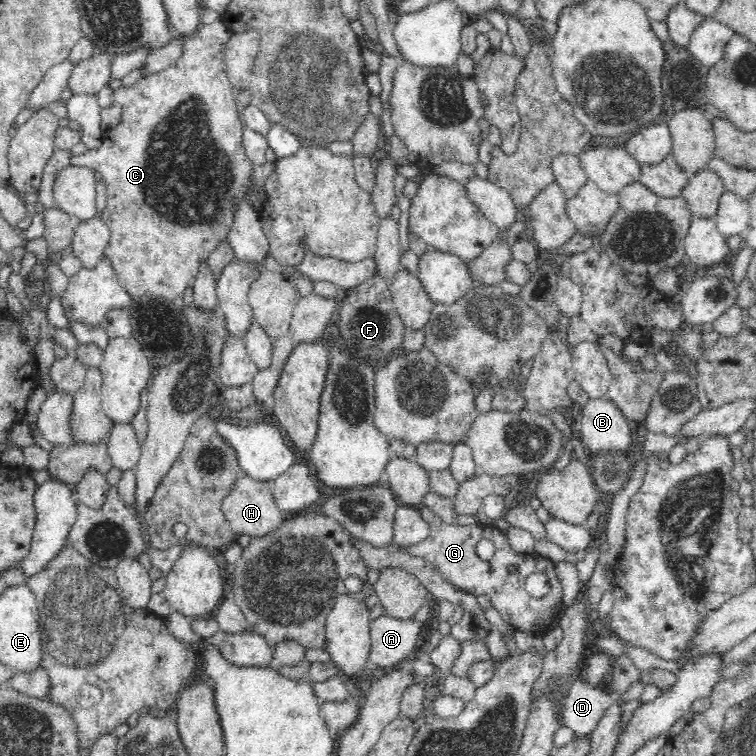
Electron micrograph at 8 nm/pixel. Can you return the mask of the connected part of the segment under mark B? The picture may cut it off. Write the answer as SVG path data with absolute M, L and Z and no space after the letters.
M589 398L582 407L580 439L589 453L616 448L631 452L634 429L612 398Z

